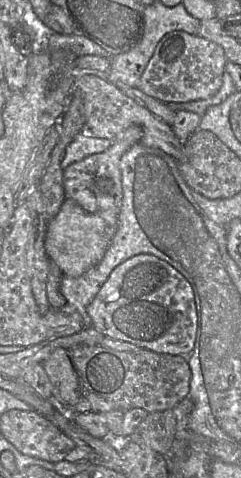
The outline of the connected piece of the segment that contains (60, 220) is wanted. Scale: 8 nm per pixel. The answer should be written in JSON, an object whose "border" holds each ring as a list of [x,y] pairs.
{"border":[[[67,198],[58,214],[47,225],[46,254],[64,276],[80,277],[101,262],[116,230],[100,214],[87,212],[76,201]]]}

